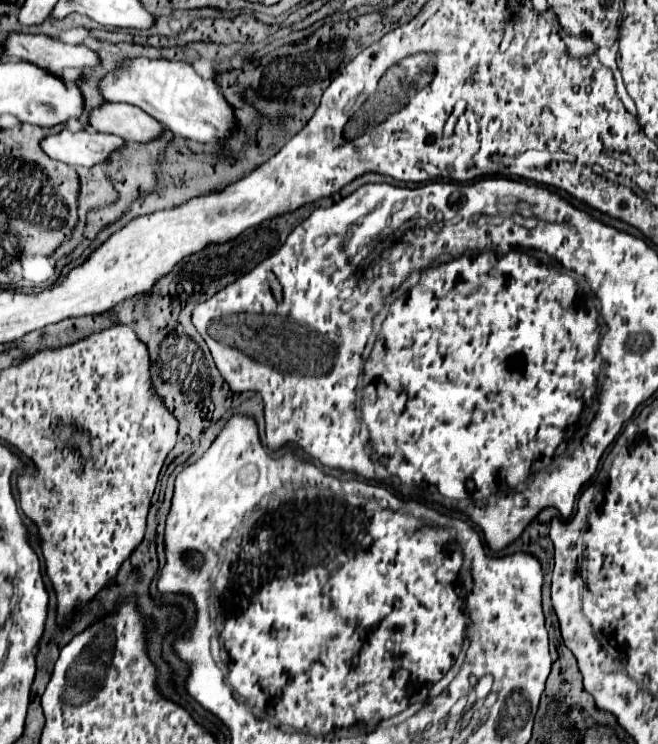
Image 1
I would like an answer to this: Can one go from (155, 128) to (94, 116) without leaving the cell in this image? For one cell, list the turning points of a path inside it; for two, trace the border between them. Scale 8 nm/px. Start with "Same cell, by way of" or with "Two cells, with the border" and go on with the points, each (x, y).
Same cell, by way of (125, 123)

